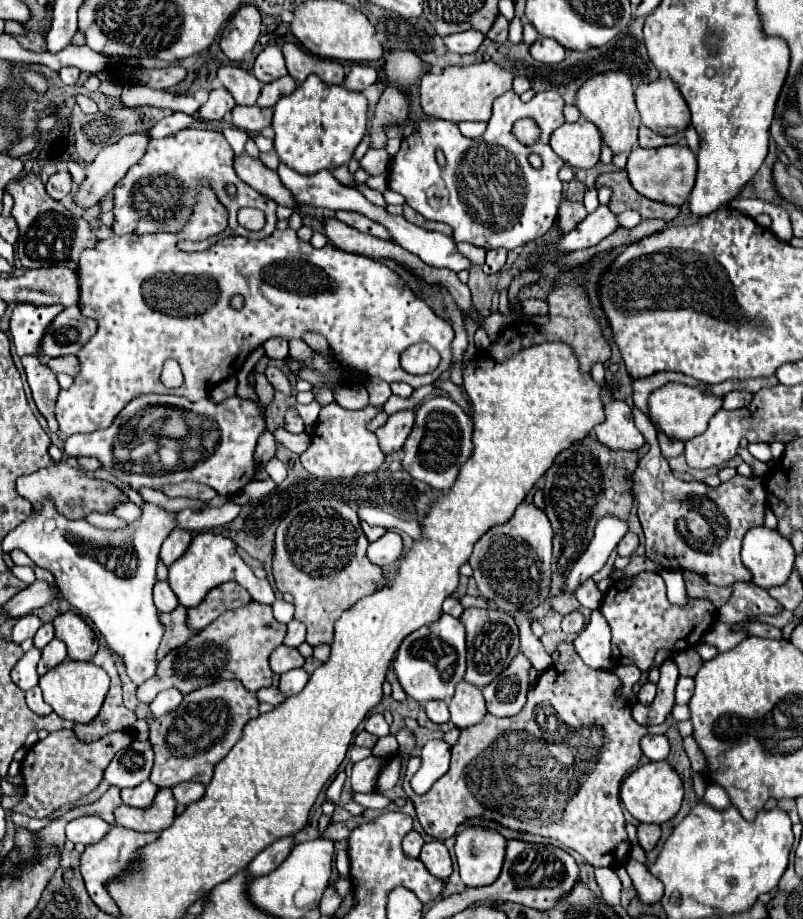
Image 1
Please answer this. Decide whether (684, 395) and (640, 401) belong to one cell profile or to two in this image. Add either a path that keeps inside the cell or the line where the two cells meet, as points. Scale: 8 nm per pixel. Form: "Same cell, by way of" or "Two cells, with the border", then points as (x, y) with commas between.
Two cells, with the border (649, 417), (648, 399), (651, 392), (671, 382), (685, 384), (686, 386), (692, 386), (692, 388), (699, 386), (700, 383)

